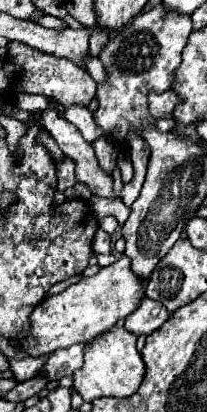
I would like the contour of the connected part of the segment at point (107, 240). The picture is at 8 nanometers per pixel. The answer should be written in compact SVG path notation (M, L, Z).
M98 229L94 241L92 242L93 251L96 254L111 254L112 252L112 242L111 237L107 232L102 229Z

